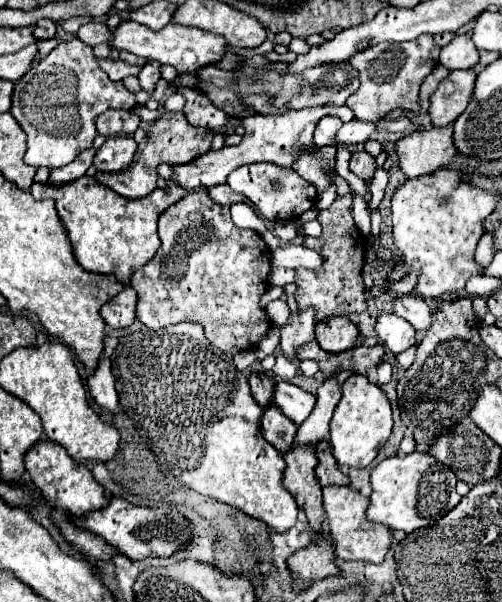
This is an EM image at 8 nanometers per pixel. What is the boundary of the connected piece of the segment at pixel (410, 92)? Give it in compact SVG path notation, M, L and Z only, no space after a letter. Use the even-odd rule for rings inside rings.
M418 36L410 42L384 42L374 44L366 52L352 56L350 64L360 74L360 88L346 100L346 106L354 112L358 120L378 122L396 108L410 110L412 116L420 116L418 92L424 78L438 64L440 46L432 36Z

